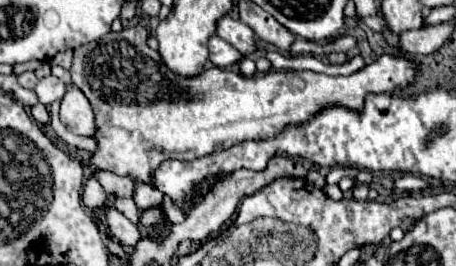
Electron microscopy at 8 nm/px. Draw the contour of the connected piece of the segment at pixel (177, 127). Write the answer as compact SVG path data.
M129 26L121 32L109 32L97 42L85 44L73 52L71 80L87 96L95 110L97 148L89 162L97 170L109 170L117 176L129 176L133 182L153 182L153 174L161 162L183 154L183 160L203 158L217 150L231 148L245 140L269 140L289 126L301 126L329 106L343 106L355 112L363 110L367 94L387 94L413 84L417 76L417 60L405 54L381 54L365 68L349 76L327 76L317 72L267 72L243 76L233 70L207 68L197 76L179 76L171 72L161 54L147 46L147 30Z

